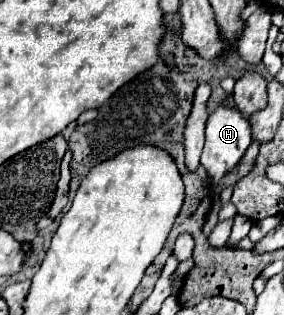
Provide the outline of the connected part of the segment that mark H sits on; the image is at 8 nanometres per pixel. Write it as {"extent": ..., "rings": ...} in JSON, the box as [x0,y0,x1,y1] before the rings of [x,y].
{"extent":[200,106,252,182],"rings":[[[224,106],[216,108],[206,122],[206,146],[200,160],[200,164],[206,168],[208,178],[212,182],[220,182],[228,172],[232,172],[240,164],[250,142],[252,142],[250,122],[244,118],[244,114],[238,112],[236,108],[224,108]]]}

